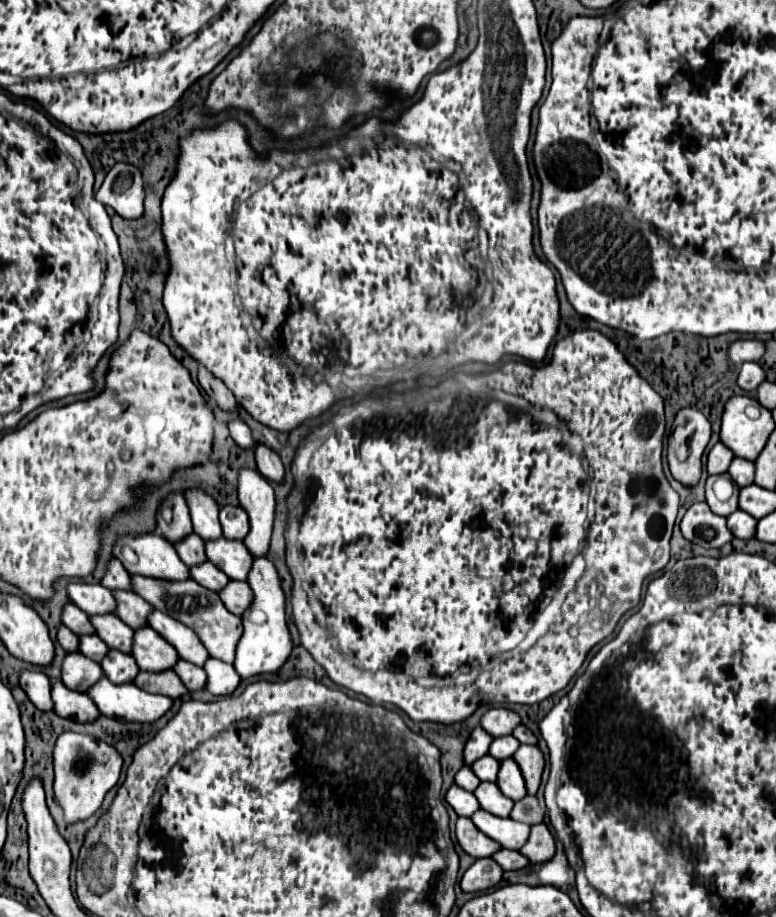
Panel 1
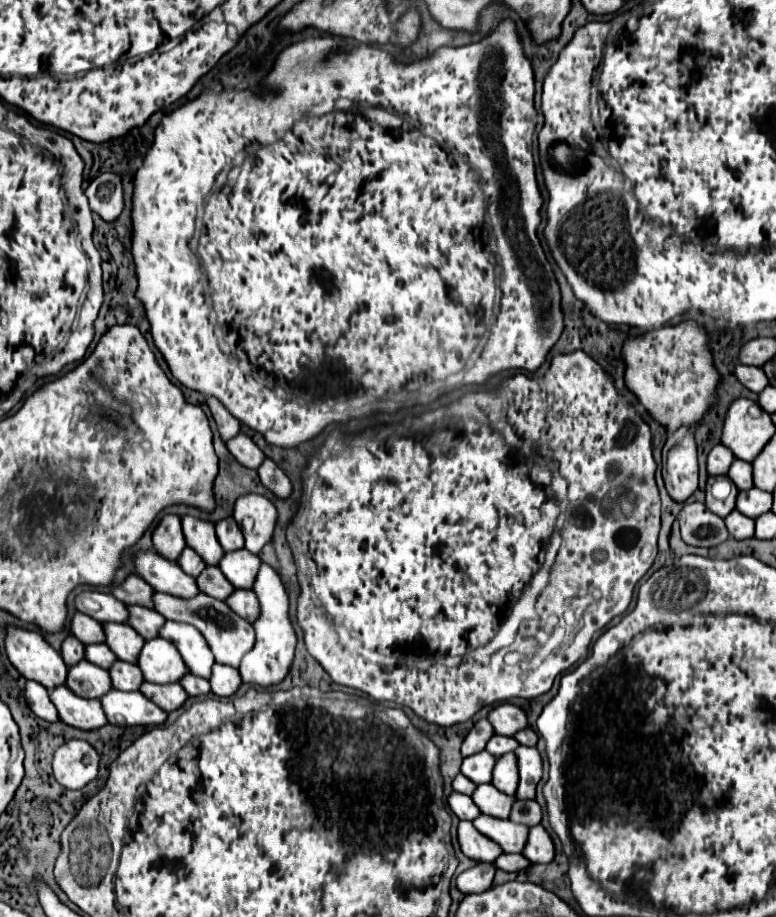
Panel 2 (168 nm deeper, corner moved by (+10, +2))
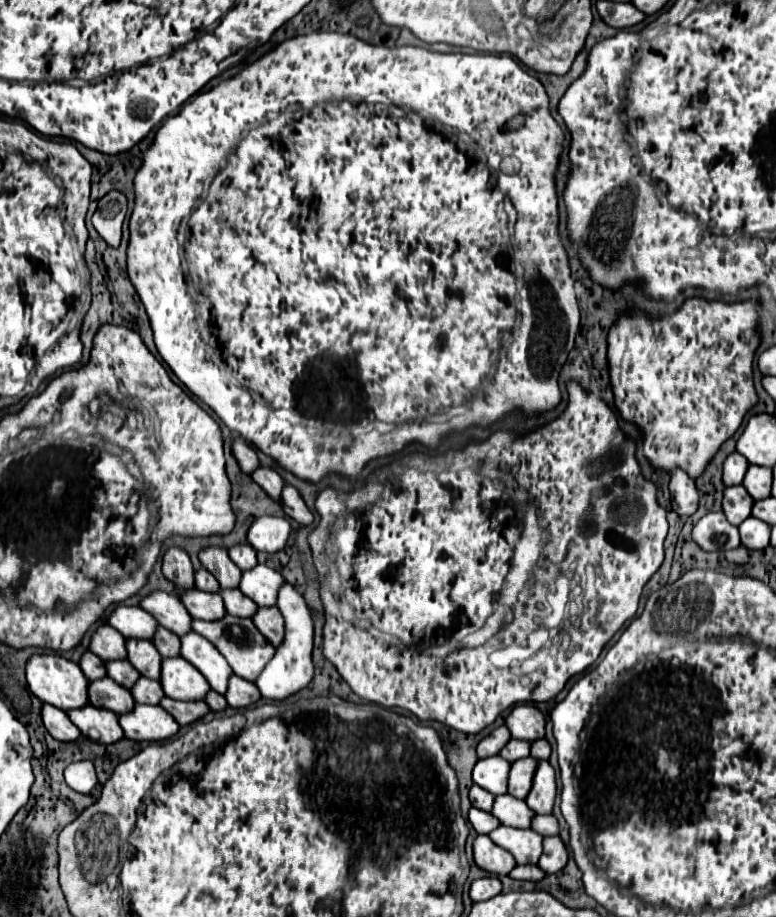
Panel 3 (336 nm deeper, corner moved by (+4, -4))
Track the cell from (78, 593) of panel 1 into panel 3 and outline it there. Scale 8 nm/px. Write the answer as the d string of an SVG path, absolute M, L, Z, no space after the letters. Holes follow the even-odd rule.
M116 607L110 615L108 623L118 629L126 639L152 639L154 629L158 629L158 621L142 607Z

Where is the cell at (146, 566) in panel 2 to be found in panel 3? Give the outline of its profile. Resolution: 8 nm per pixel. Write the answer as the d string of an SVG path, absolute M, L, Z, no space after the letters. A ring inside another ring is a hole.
M190 589L180 595L180 601L184 603L184 607L194 619L218 621L218 617L226 617L226 607L222 605L220 593L206 593L200 589Z

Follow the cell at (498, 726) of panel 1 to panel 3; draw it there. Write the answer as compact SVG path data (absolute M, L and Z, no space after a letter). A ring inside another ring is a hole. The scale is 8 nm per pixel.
M518 705L506 719L506 727L510 729L514 739L534 741L542 739L546 733L546 719L540 709L534 705Z

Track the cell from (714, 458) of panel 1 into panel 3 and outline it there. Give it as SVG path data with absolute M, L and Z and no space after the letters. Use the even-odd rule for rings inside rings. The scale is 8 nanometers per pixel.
M734 451L732 455L728 455L728 459L724 461L724 485L726 487L740 485L748 467L750 467L750 463L740 453Z

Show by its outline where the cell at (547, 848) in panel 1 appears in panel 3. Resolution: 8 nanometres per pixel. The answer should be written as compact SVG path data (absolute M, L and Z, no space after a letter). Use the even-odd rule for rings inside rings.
M544 837L544 853L538 861L538 867L544 873L558 873L568 863L568 851L560 837Z

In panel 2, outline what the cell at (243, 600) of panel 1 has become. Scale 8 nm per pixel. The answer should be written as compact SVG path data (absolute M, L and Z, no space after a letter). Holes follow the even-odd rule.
M234 589L234 593L226 599L228 607L232 607L232 611L244 619L248 619L250 623L258 617L260 607L258 607L258 599L252 591L244 591L244 589Z

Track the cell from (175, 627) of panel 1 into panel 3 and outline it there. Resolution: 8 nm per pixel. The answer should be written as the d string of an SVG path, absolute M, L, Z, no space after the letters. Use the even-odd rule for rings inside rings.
M190 631L182 637L182 657L190 661L210 683L210 687L218 693L226 693L228 677L232 677L232 669L228 661L206 641L202 635Z

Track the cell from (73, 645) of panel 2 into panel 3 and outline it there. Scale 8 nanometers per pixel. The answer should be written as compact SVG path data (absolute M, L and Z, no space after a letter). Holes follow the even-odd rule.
M86 651L86 653L82 655L82 659L80 659L80 669L82 669L84 675L88 677L88 681L96 681L96 679L106 677L106 663L104 663L98 655L94 655L94 653L90 653L90 651Z

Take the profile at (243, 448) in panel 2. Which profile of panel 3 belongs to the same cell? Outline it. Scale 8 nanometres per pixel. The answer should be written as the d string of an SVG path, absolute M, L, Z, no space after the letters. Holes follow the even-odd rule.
M258 467L254 473L252 473L252 479L274 499L274 501L280 501L282 497L282 489L284 489L284 481L282 477L268 469L268 467Z

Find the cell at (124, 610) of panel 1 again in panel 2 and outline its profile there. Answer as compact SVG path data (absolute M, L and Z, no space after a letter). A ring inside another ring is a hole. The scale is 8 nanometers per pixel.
M128 605L128 625L132 629L136 629L144 639L154 639L158 637L158 629L160 623L164 623L166 619L150 609L150 607L142 607L142 605Z

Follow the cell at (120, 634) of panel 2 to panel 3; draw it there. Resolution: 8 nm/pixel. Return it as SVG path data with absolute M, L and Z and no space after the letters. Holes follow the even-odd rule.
M128 639L126 649L128 661L140 671L140 675L158 681L158 673L162 669L162 655L154 649L154 643L146 639Z

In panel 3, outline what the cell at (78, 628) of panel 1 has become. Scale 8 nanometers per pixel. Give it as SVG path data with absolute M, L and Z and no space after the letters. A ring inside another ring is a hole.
M110 625L98 627L90 641L90 651L96 653L104 661L116 661L116 659L126 659L126 639Z

